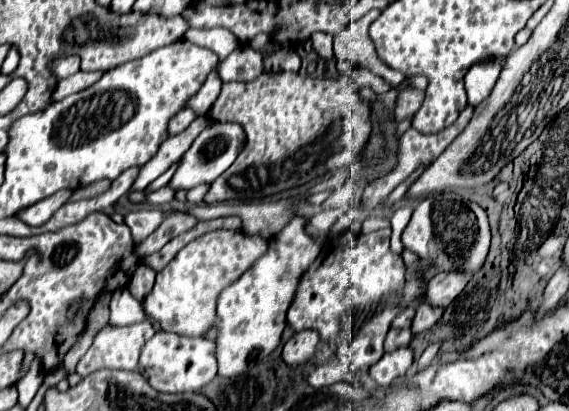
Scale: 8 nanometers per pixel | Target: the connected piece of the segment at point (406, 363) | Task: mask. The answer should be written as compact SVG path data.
M411 347L385 353L371 369L369 375L375 379L379 387L389 387L399 375L405 375L413 365L413 351Z

